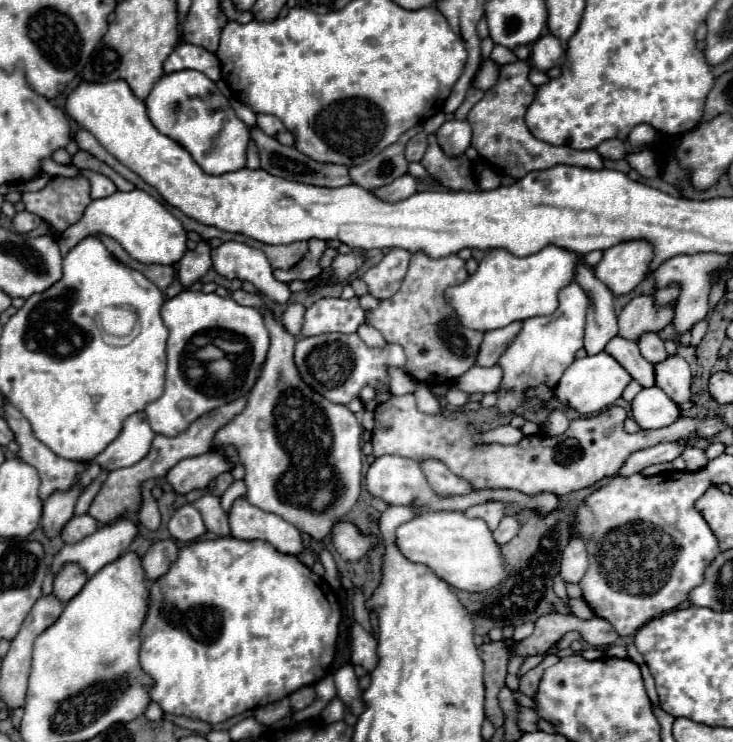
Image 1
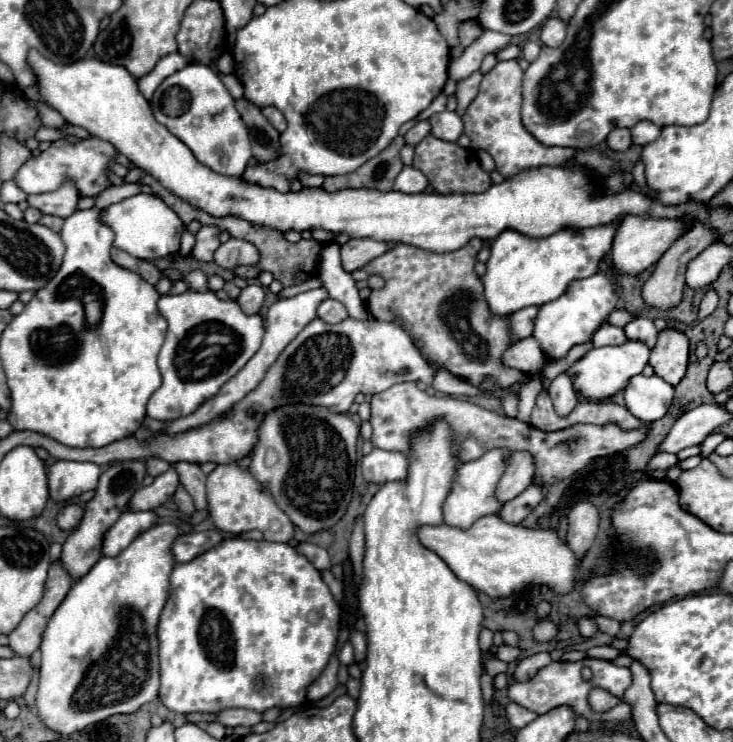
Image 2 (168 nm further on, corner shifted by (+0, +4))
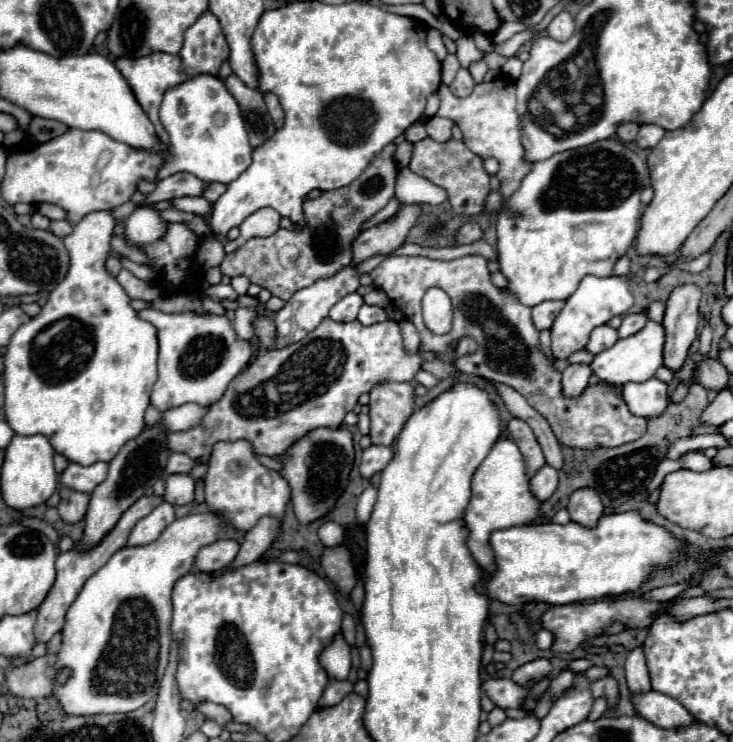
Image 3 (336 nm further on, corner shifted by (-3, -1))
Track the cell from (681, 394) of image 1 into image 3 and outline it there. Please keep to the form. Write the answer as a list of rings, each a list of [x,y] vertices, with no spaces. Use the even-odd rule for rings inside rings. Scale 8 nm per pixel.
[[[694,284],[678,286],[670,300],[666,302],[666,314],[664,314],[664,332],[666,332],[666,344],[664,344],[664,366],[672,372],[678,372],[688,356],[688,348],[696,338],[698,328],[698,304],[700,304],[700,288]]]

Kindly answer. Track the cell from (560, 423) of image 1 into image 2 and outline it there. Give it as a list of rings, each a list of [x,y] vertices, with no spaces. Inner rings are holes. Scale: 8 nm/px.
[[[561,373],[553,381],[549,381],[547,391],[549,391],[553,405],[555,405],[555,411],[559,415],[569,415],[579,401],[579,395],[573,387],[573,377],[569,373]]]

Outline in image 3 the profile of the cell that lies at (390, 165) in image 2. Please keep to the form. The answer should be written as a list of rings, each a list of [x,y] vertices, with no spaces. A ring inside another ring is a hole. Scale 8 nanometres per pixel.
[[[388,144],[372,164],[346,188],[322,192],[314,200],[304,202],[306,226],[298,232],[280,228],[266,238],[250,238],[236,252],[228,254],[220,264],[224,276],[246,276],[252,284],[268,288],[274,296],[290,300],[294,292],[314,284],[316,280],[330,278],[342,268],[352,264],[352,240],[358,236],[360,226],[382,210],[394,196],[398,168],[394,162],[396,144]]]

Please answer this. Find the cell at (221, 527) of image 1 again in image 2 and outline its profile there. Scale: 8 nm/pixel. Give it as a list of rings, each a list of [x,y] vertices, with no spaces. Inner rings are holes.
[[[177,461],[173,463],[173,469],[179,475],[181,485],[187,489],[187,493],[193,497],[193,503],[197,509],[207,507],[207,495],[205,495],[205,473],[199,469],[197,463],[187,463],[187,461]]]

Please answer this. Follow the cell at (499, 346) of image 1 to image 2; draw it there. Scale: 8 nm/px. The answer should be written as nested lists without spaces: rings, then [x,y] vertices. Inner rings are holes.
[[[525,307],[511,315],[511,335],[517,339],[525,339],[533,333],[533,321],[539,313],[539,307]]]

